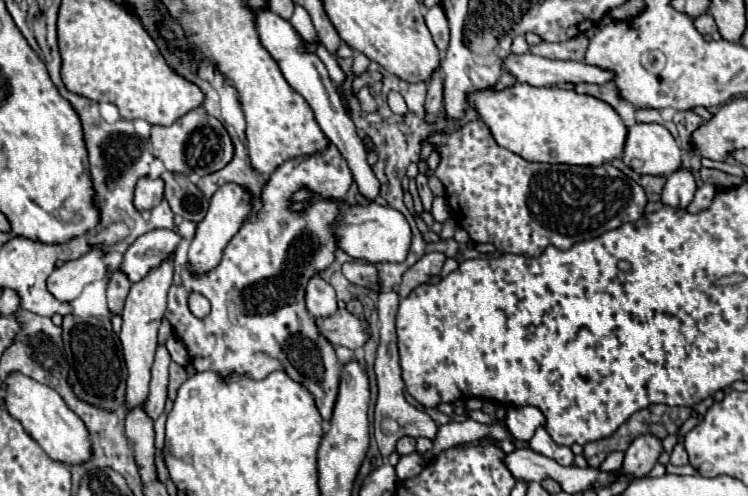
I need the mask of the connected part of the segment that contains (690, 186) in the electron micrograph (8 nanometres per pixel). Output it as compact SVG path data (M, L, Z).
M679 168L667 178L661 192L661 200L663 204L673 206L673 208L685 208L693 200L695 190L697 190L697 184L691 170Z

